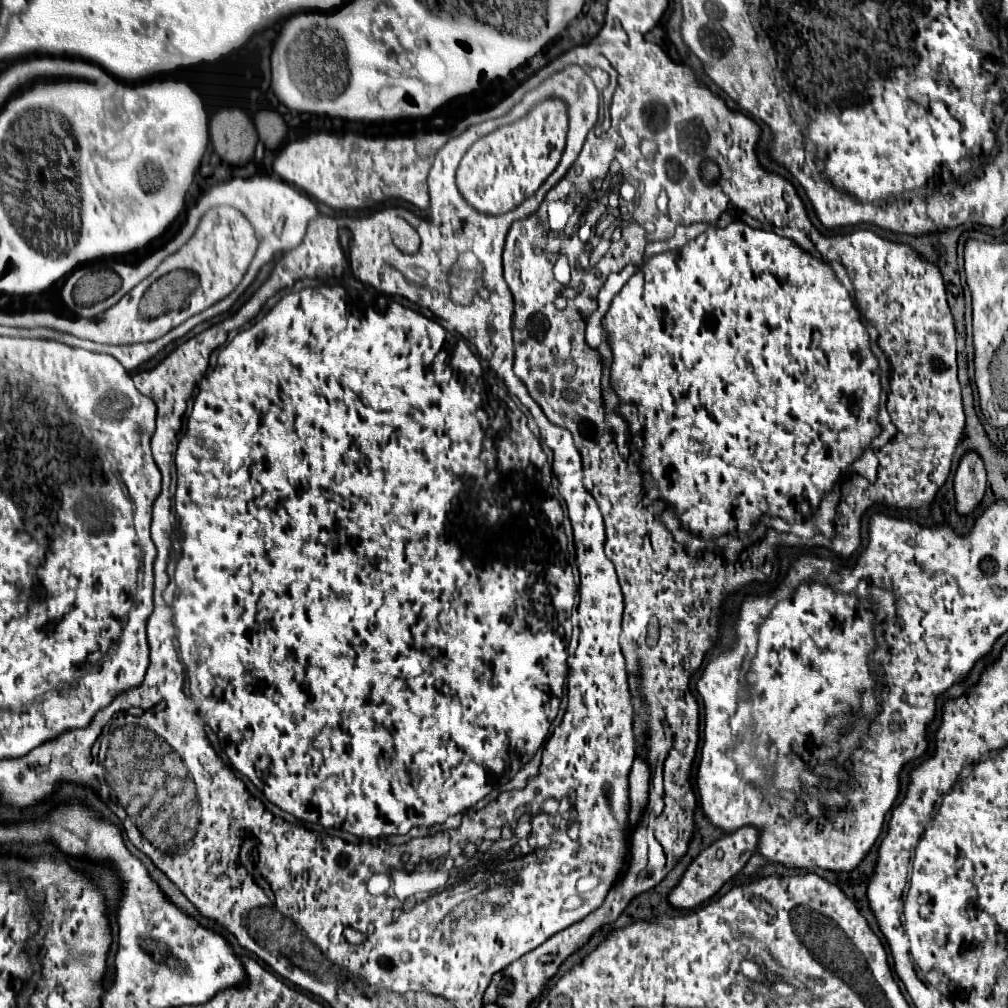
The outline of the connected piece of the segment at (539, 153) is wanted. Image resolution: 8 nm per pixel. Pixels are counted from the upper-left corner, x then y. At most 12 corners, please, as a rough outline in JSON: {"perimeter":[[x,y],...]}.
{"perimeter":[[536,104],[472,144],[456,174],[476,210],[532,196],[566,146],[568,104]]}

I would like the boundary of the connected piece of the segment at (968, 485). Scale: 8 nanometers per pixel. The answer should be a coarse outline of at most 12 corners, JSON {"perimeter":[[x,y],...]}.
{"perimeter":[[966,452],[954,474],[956,508],[972,512],[986,490],[978,452]]}

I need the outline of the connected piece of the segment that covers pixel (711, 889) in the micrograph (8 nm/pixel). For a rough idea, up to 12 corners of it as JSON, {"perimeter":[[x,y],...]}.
{"perimeter":[[740,828],[702,850],[668,894],[690,910],[712,898],[756,852]]}

